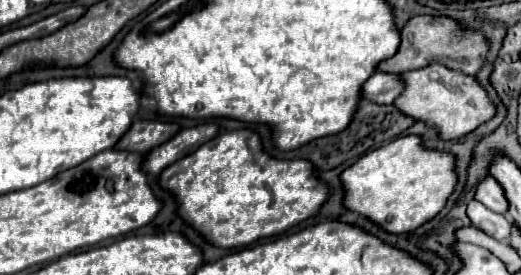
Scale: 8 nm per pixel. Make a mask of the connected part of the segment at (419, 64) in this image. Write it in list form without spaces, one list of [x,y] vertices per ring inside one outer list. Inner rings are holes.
[[[414,16],[410,18],[404,28],[400,30],[400,46],[398,52],[392,58],[386,58],[378,64],[378,72],[386,74],[402,74],[408,70],[424,68],[432,62],[438,62],[446,66],[448,70],[456,70],[462,74],[476,74],[486,58],[488,46],[484,40],[484,34],[480,32],[462,32],[458,30],[458,24],[450,18],[434,18],[434,16]]]

